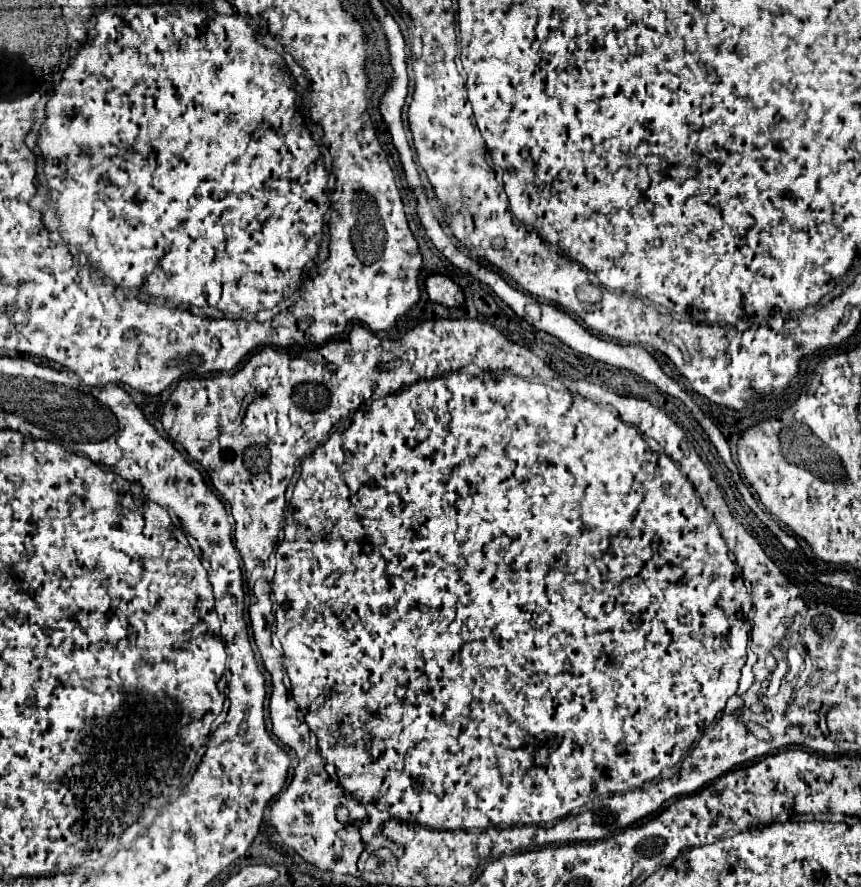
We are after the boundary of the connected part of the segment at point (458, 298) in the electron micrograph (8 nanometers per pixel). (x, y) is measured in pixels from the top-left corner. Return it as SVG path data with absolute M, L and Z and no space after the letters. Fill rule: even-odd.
M428 274L424 286L426 286L426 292L428 292L432 302L448 306L448 308L462 306L464 294L462 294L460 286L454 284L448 276L444 276L444 274Z

